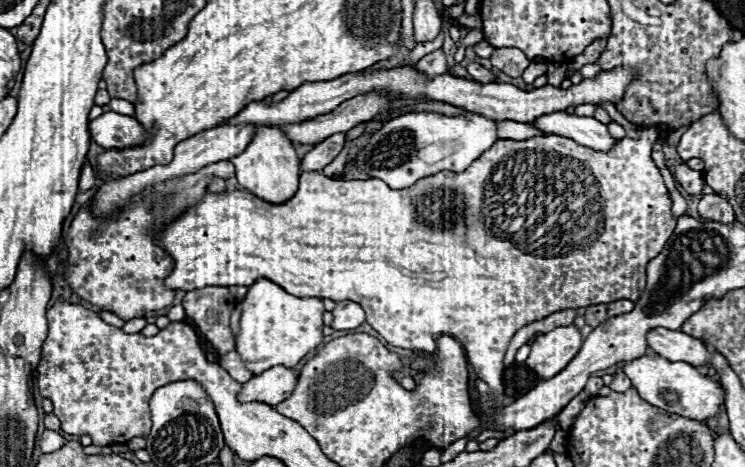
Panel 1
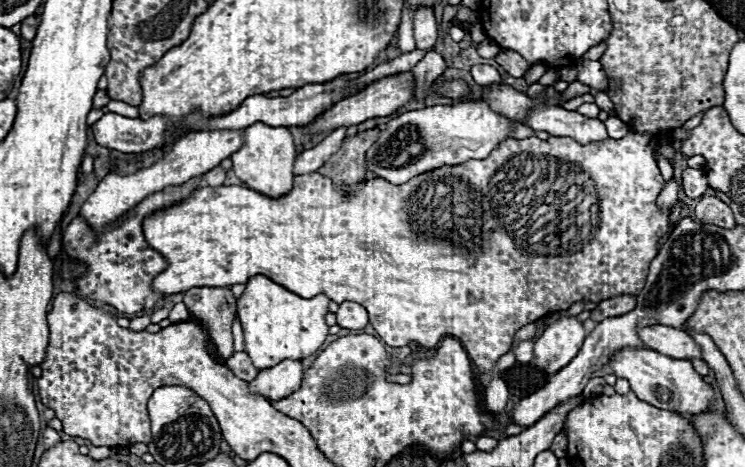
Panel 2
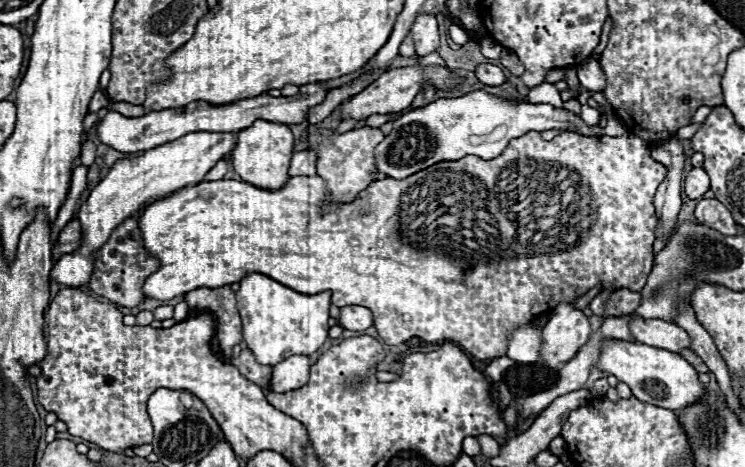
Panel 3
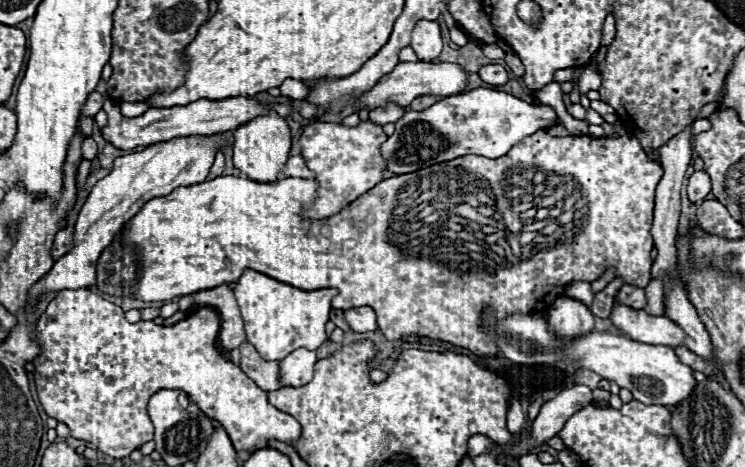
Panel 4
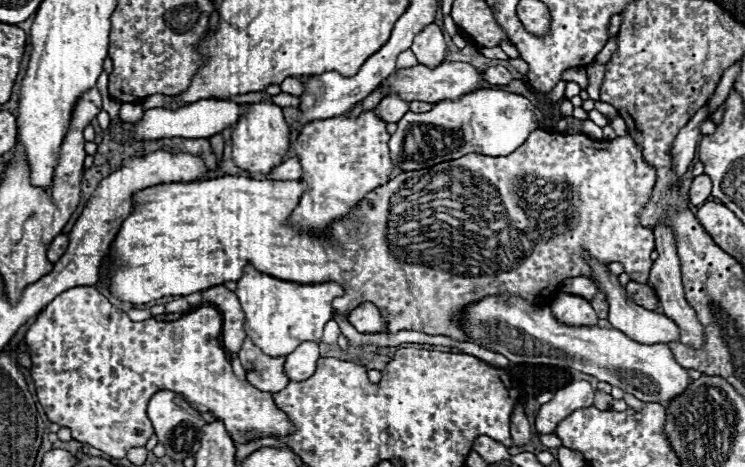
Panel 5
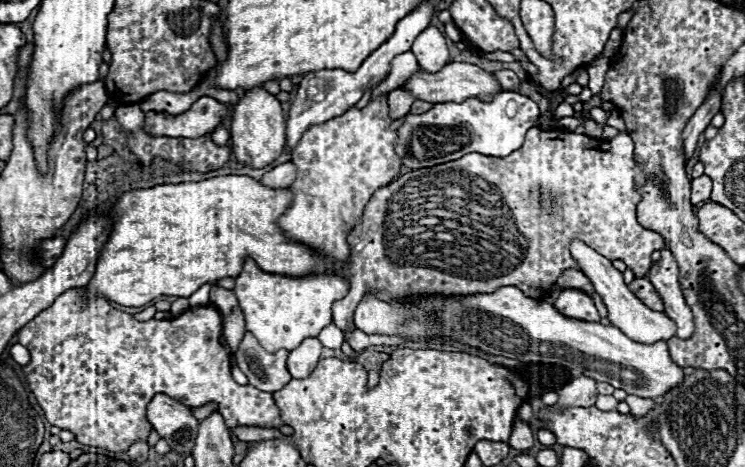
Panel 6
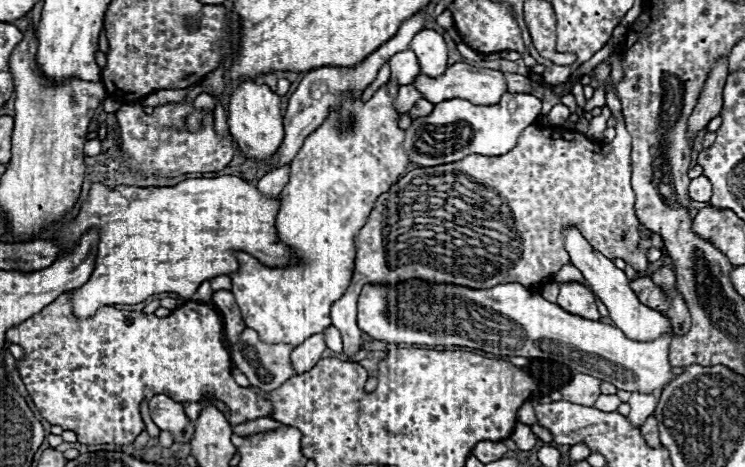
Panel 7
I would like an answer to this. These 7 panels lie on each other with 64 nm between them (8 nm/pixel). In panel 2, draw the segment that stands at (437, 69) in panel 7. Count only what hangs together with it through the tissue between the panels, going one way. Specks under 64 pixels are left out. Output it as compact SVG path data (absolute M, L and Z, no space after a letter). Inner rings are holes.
M418 8L414 14L414 38L418 50L434 48L438 40L438 24L432 8Z

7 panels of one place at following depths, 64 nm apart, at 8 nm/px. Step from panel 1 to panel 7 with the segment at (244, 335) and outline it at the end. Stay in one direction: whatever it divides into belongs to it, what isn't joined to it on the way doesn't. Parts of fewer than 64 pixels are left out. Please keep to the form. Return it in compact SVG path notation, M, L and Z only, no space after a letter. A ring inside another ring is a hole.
M390 80L386 82L384 86L380 86L372 98L368 102L364 102L362 98L352 98L350 92L344 92L344 100L340 104L340 108L332 110L326 120L322 122L322 126L318 126L306 140L304 140L304 146L300 148L300 152L296 154L296 158L290 162L290 180L288 184L282 188L280 192L280 210L278 210L278 216L276 216L276 230L278 230L278 238L282 244L286 244L292 254L294 254L294 262L288 264L286 268L280 266L280 268L270 268L270 266L264 266L260 264L254 256L248 256L246 252L236 252L236 258L238 258L238 270L230 274L232 278L232 294L236 298L236 304L240 306L240 312L242 312L242 318L246 322L248 328L254 328L260 336L260 340L268 342L268 344L302 344L308 336L314 336L314 334L320 334L324 332L328 326L330 326L330 308L336 300L342 298L342 294L346 292L348 284L350 284L350 278L352 278L352 268L354 268L354 256L356 256L356 232L360 232L360 228L366 224L370 212L372 212L372 204L378 200L380 194L388 192L388 188L392 188L392 184L396 184L396 180L400 180L400 176L406 172L406 166L408 166L408 152L404 152L404 130L398 128L398 120L400 120L400 112L394 108L394 100L398 96L398 86L396 80Z

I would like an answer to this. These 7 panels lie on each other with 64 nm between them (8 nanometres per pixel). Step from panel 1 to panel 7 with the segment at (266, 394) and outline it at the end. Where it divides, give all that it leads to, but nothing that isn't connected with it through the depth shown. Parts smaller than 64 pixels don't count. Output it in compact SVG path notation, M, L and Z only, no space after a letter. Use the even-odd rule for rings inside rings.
M324 334L310 336L300 346L294 348L294 352L290 356L292 358L292 366L296 368L298 374L304 374L304 372L308 372L308 370L314 368L314 364L320 360L320 356L322 356L324 350L326 350Z

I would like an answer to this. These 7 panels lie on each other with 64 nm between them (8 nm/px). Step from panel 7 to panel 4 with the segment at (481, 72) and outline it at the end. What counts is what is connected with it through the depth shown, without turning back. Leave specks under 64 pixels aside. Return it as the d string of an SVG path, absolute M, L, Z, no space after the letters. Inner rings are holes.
M406 62L406 64L398 64L390 74L382 76L378 80L378 84L366 92L362 98L356 100L356 110L370 106L370 110L384 106L386 102L396 102L400 106L408 106L414 98L420 96L456 96L460 92L464 92L468 84L468 72L460 66L460 64L452 64L452 62L440 62L440 64L426 64L426 62Z

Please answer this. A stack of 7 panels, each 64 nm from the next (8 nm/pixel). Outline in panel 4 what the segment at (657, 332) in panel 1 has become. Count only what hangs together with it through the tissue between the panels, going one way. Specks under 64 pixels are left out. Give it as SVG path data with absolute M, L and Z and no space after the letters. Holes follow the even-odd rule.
M614 302L610 320L626 336L644 344L654 344L654 346L662 344L674 348L680 346L686 336L670 318L650 316L644 310L634 310L620 302Z

